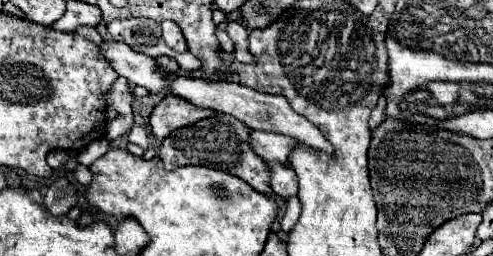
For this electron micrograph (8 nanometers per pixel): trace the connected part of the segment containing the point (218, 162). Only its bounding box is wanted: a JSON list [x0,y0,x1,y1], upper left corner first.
[159,114,287,232]

